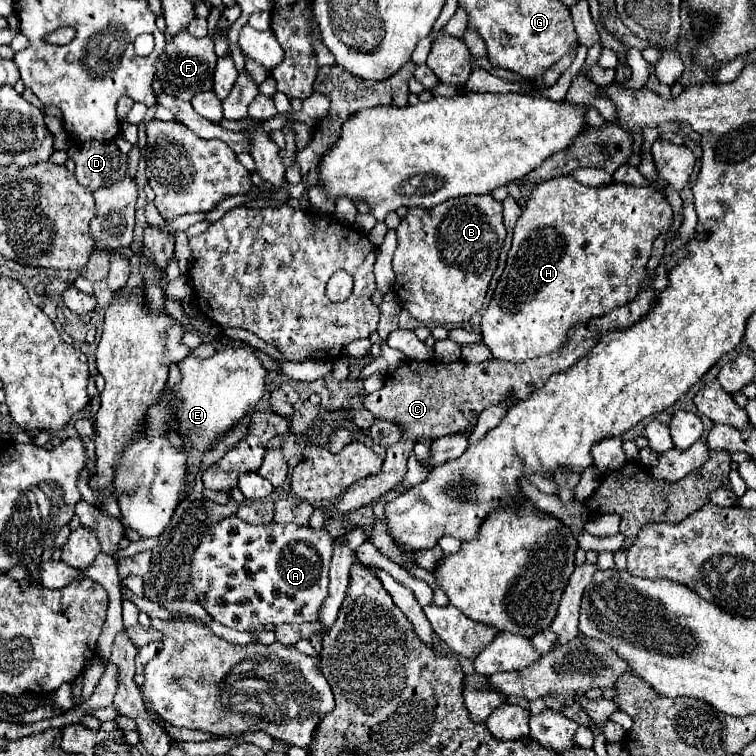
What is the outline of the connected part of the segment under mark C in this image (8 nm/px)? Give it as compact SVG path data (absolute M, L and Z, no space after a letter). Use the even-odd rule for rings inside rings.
M642 289L638 297L632 303L626 303L624 307L618 307L616 311L610 311L608 315L602 315L600 319L590 319L588 323L582 323L580 327L574 327L568 333L568 339L560 351L552 351L552 355L542 355L538 359L526 361L526 363L508 363L498 359L488 359L484 363L442 363L436 359L430 361L404 361L398 369L390 371L386 375L386 383L376 393L370 393L364 397L364 407L374 413L376 419L392 421L402 429L402 439L394 445L386 447L386 461L378 475L366 477L352 487L348 487L334 503L334 509L338 513L350 513L356 511L370 501L378 499L386 491L390 491L394 485L398 485L406 475L406 461L408 455L418 441L418 437L426 439L438 439L452 433L472 433L478 415L492 407L492 405L506 405L512 407L524 399L528 399L534 391L544 387L544 383L550 379L550 375L564 371L576 362L578 357L584 357L600 333L610 329L624 329L640 321L652 307L656 297L656 291Z

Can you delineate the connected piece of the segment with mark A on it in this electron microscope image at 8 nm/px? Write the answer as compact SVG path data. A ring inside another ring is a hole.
M228 517L216 523L192 553L190 583L206 613L238 631L266 623L304 623L318 619L320 605L328 597L330 561L332 537L326 529L312 531L294 523L250 525Z

